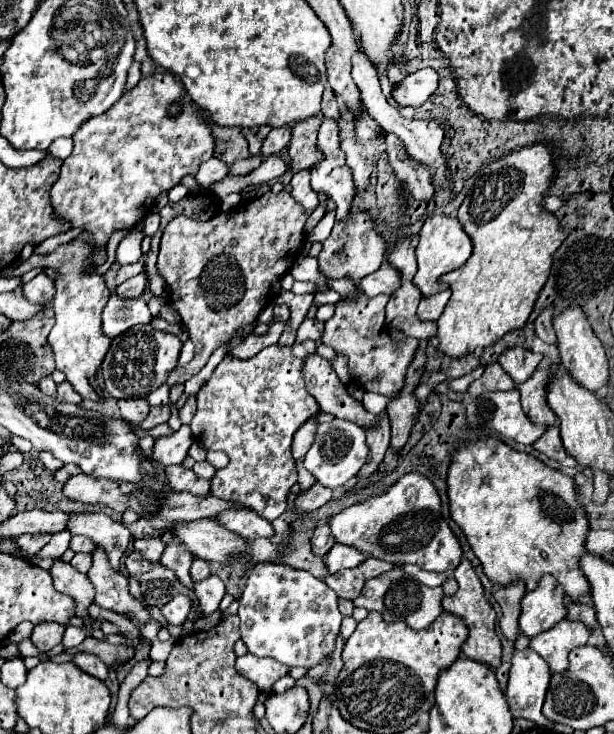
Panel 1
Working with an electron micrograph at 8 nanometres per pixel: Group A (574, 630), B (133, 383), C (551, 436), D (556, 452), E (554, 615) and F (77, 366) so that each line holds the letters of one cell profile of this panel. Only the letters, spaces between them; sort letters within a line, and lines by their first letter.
A
B
C D
E
F

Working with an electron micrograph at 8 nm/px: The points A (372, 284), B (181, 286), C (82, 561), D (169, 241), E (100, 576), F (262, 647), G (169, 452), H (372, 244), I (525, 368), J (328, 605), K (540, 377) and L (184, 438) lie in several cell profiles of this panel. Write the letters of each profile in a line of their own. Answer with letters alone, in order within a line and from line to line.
A
B D
C
E
F J
G L
H
I
K

